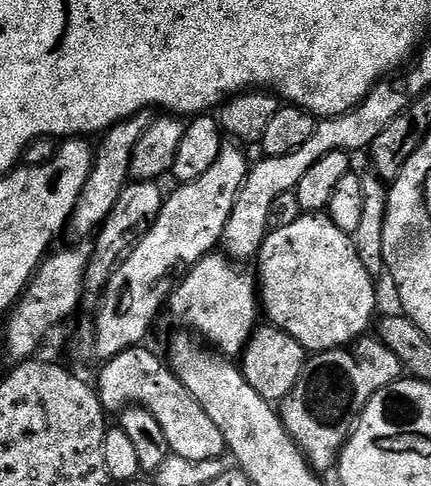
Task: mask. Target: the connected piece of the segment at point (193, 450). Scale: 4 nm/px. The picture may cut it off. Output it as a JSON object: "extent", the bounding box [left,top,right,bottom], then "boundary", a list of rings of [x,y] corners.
{"extent":[94,344,226,462],"boundary":[[[144,344],[132,346],[126,352],[107,359],[101,365],[104,367],[100,370],[100,379],[94,382],[94,389],[105,411],[119,412],[128,409],[129,406],[146,408],[146,412],[150,412],[150,416],[154,416],[154,420],[158,420],[158,425],[162,427],[162,433],[166,435],[166,444],[171,453],[182,456],[182,460],[194,460],[195,462],[223,459],[226,447],[222,432],[218,432],[218,424],[214,424],[214,420],[210,420],[210,416],[202,412],[198,400],[194,400],[194,396],[186,392],[186,388],[180,382],[180,377],[170,369],[169,363],[165,359],[163,362],[154,351],[147,350],[146,347],[147,345]]]}

